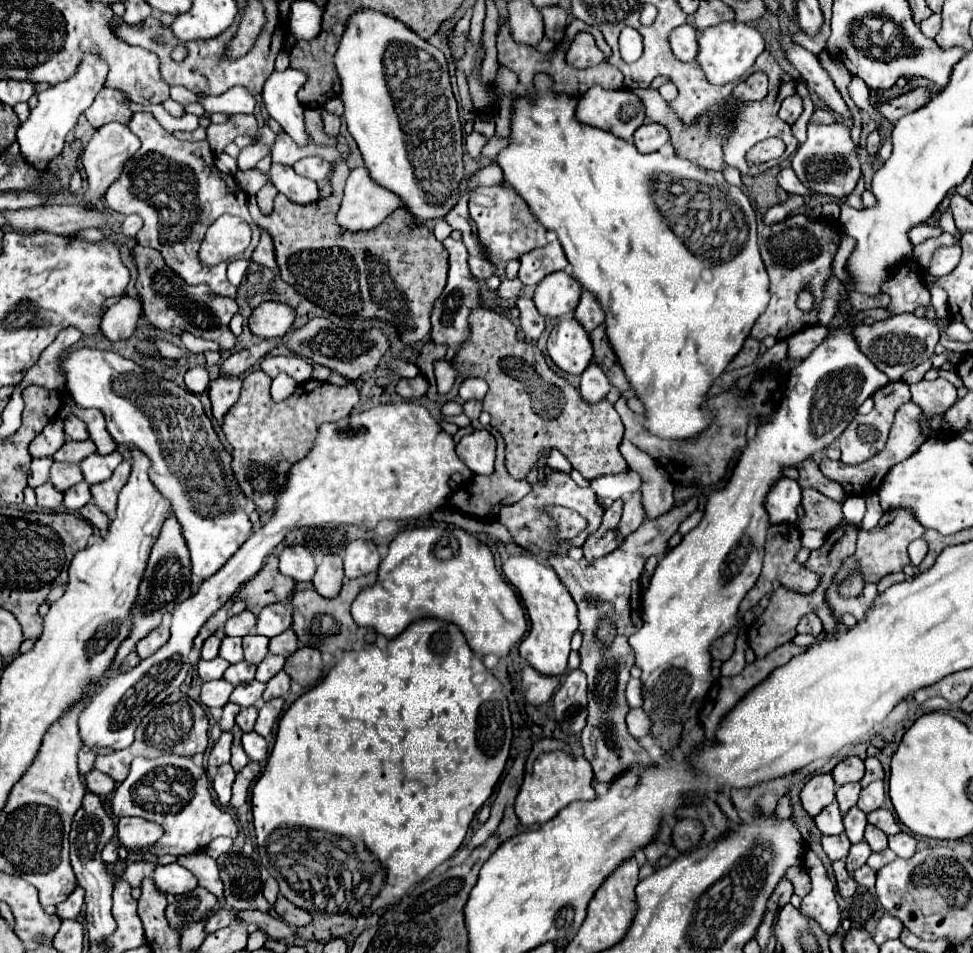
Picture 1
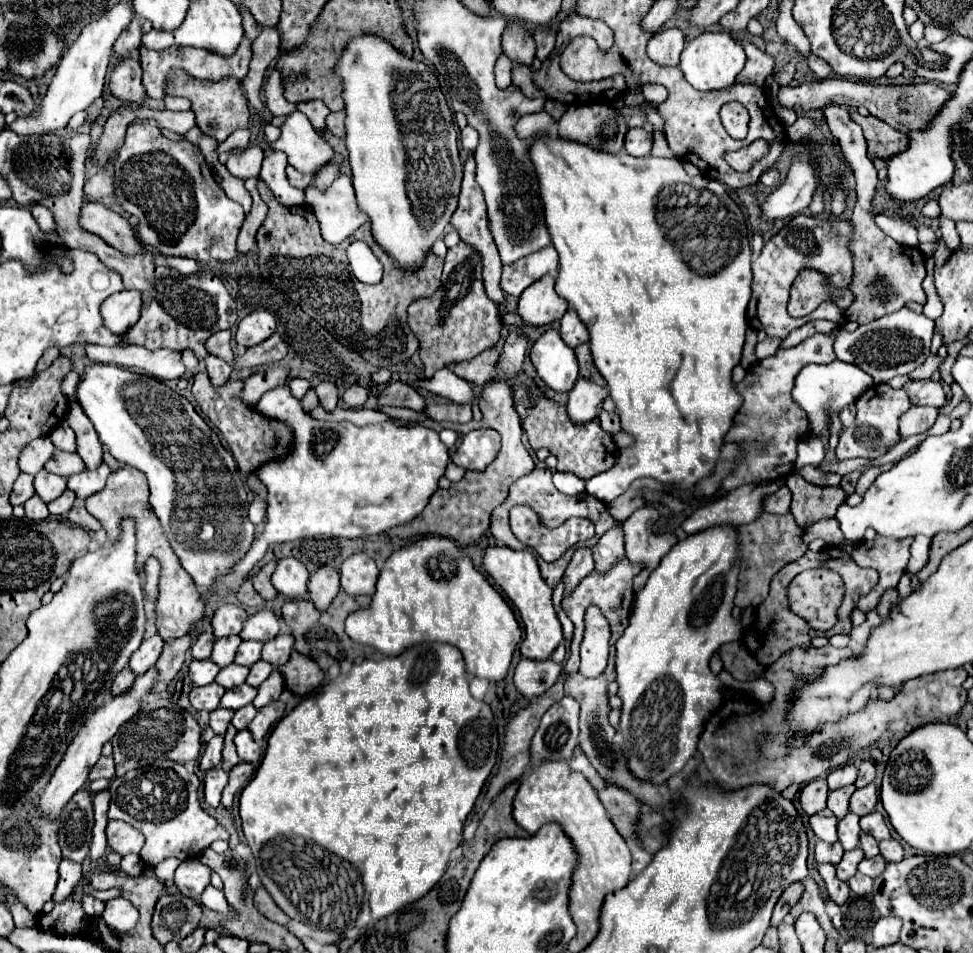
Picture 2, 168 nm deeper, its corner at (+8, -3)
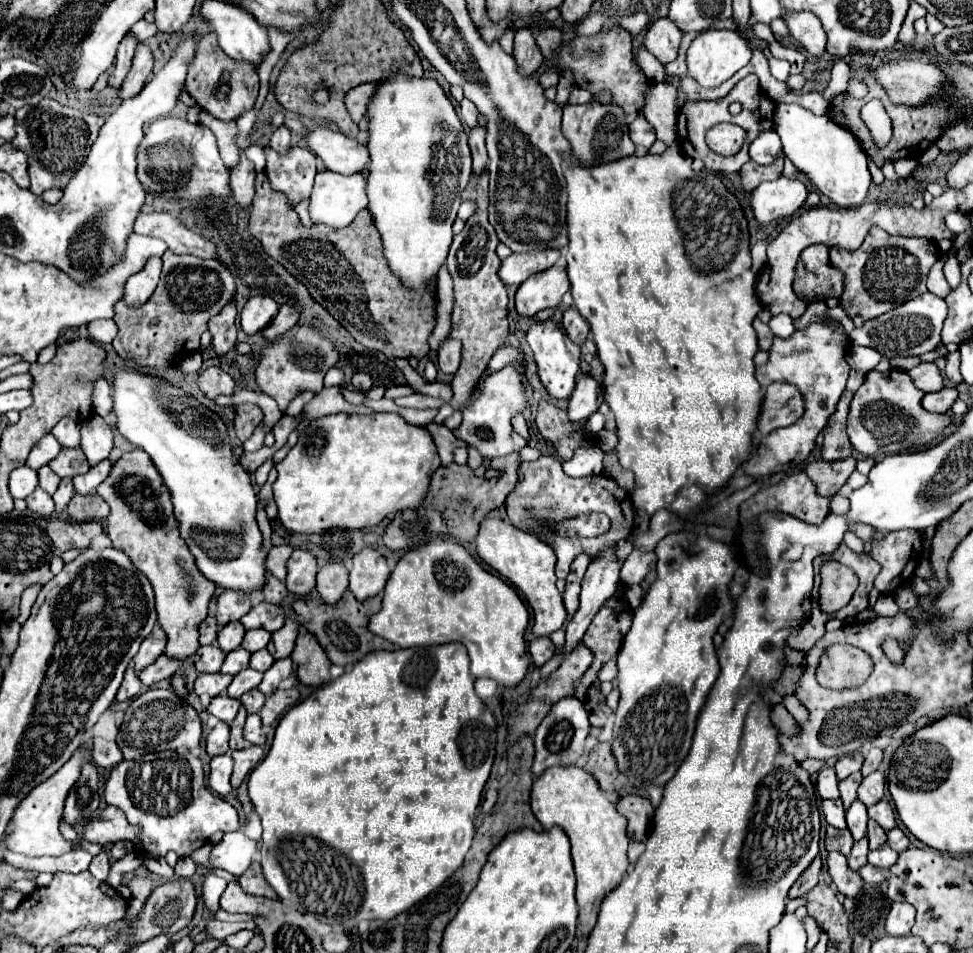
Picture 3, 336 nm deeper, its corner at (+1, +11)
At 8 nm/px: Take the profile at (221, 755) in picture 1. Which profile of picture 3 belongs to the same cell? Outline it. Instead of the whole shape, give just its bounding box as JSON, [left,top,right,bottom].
[206,722,228,756]

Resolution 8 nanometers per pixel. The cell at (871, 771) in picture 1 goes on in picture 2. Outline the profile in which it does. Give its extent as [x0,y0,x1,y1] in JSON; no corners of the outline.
[855,760,875,788]

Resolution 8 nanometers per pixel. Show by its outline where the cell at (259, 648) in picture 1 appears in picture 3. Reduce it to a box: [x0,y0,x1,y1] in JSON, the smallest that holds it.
[242,628,270,652]

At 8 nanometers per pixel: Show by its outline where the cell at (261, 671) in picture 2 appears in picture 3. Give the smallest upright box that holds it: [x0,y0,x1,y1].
[250,650,274,672]

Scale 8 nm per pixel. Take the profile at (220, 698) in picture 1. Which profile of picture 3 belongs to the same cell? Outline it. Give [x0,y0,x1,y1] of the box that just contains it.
[194,672,232,696]

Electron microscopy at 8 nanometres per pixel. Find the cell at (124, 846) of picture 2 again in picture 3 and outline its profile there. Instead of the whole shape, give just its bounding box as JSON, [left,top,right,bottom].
[82,806,140,846]

